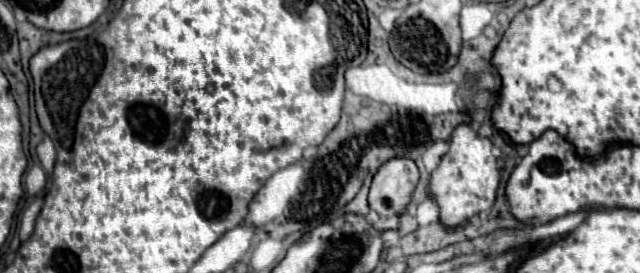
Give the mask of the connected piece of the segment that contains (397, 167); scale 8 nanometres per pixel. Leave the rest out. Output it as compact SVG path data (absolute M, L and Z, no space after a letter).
M390 158L384 162L372 178L370 186L370 208L380 216L400 214L416 188L418 182L418 166L412 158Z

